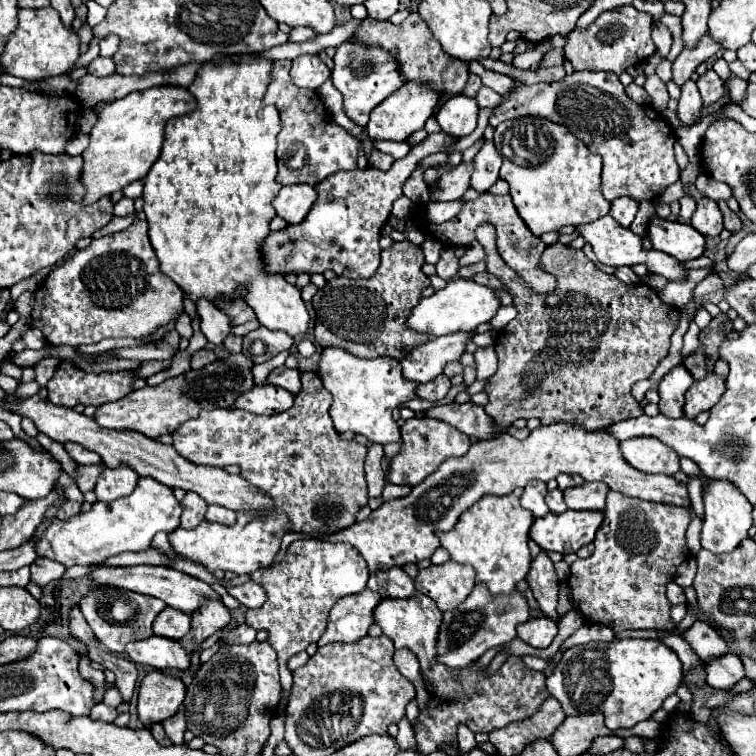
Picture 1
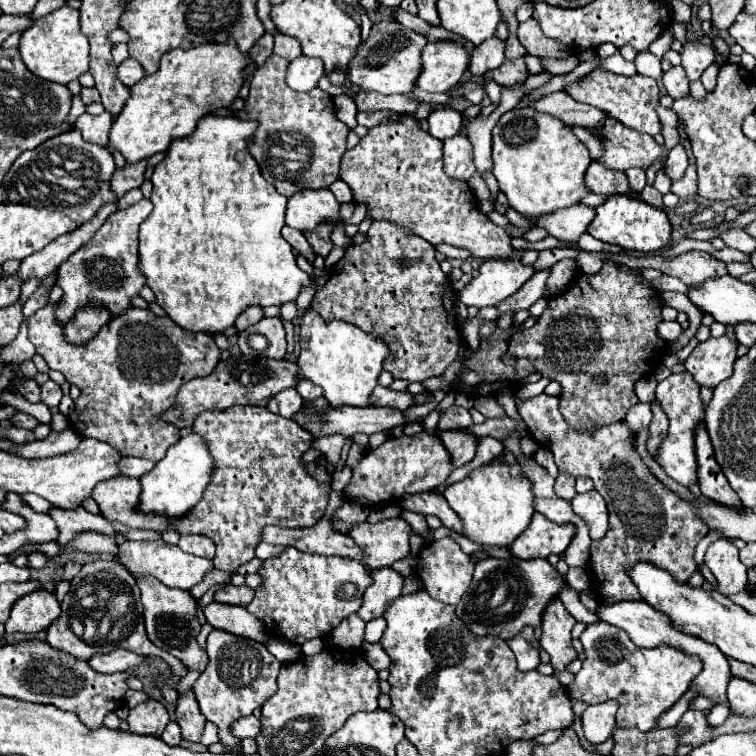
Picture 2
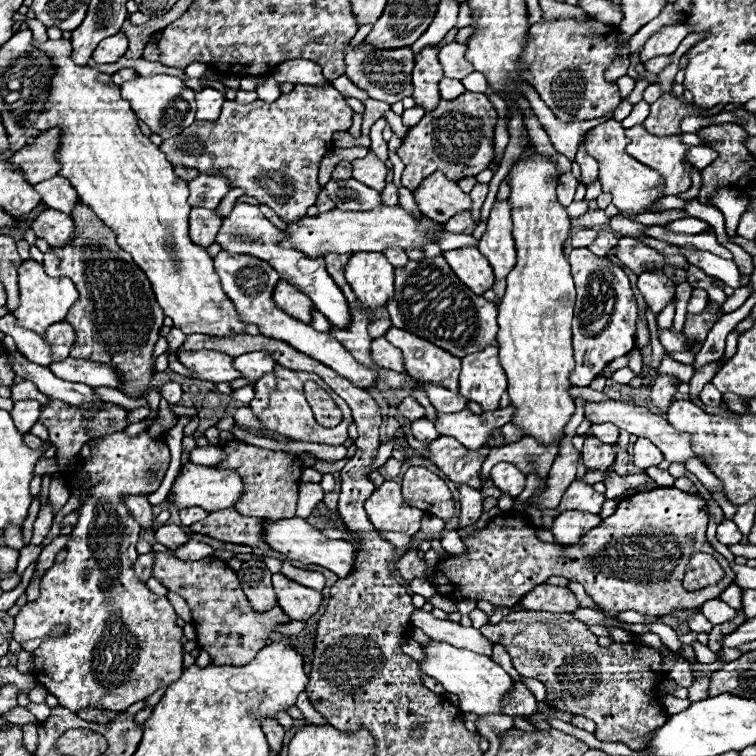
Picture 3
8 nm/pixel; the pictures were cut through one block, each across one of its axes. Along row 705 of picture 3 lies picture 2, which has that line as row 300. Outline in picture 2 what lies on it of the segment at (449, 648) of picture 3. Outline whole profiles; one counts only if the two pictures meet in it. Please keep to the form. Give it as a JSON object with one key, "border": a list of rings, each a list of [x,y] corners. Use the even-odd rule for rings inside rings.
{"border":[[[486,260],[482,262],[478,276],[458,292],[458,298],[466,306],[496,306],[504,298],[518,292],[532,274],[534,270],[530,266],[522,266],[520,262]]]}

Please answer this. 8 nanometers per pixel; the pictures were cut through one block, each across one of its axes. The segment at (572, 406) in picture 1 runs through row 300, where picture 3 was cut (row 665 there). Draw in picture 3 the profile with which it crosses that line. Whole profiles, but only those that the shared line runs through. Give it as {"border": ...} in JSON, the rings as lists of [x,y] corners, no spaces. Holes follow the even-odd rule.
{"border":[[[530,610],[512,612],[494,626],[484,624],[480,632],[492,642],[504,644],[512,666],[522,676],[538,678],[546,686],[546,704],[550,708],[594,720],[594,736],[600,742],[620,742],[638,752],[648,744],[648,736],[668,720],[660,698],[654,694],[666,676],[658,648],[638,642],[612,642],[604,648],[588,626],[570,614]]]}

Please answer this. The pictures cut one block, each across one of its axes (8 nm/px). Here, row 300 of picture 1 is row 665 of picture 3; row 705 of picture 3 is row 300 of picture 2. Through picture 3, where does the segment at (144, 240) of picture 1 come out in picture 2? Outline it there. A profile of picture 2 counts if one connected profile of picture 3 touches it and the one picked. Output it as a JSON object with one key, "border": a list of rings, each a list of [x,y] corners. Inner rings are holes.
{"border":[[[146,198],[126,210],[114,212],[92,236],[92,240],[88,240],[88,244],[84,244],[66,262],[60,264],[56,284],[62,288],[62,298],[54,314],[62,326],[66,326],[80,308],[88,308],[88,304],[92,304],[94,308],[108,308],[112,318],[132,308],[132,298],[138,296],[140,290],[146,286],[146,280],[140,272],[138,228],[150,212],[152,202]]]}

